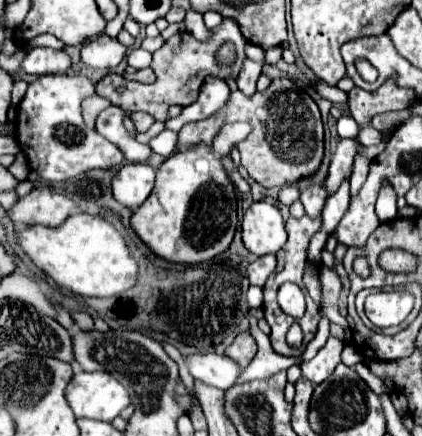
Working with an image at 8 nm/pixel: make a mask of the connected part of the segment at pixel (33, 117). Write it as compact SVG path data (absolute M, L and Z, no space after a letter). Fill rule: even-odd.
M42 75L34 83L30 83L22 103L18 105L18 117L16 117L16 139L20 141L22 151L26 153L30 167L50 183L66 181L70 177L76 177L78 173L90 171L90 169L112 169L114 165L120 165L124 161L124 153L118 145L104 139L96 131L88 129L84 125L81 103L84 97L94 95L94 83L86 75Z

